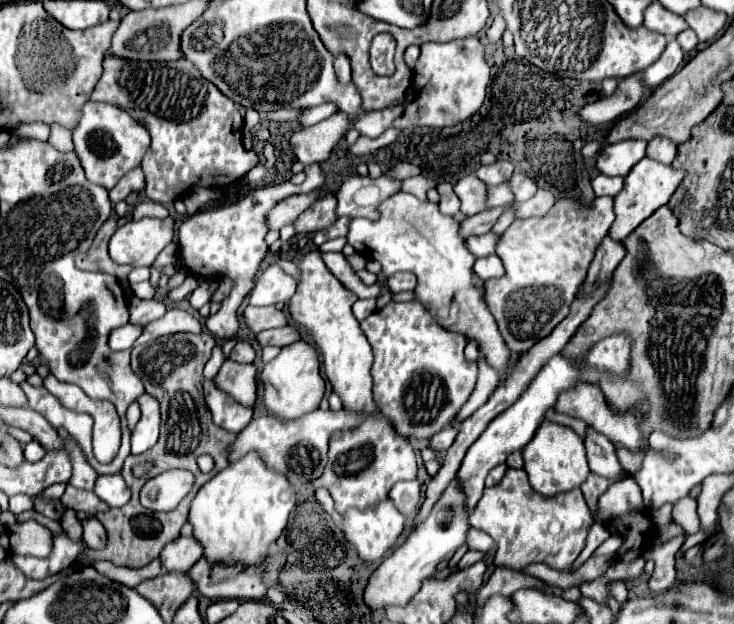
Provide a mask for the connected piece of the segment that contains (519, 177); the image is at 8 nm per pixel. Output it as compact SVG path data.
M515 173L515 175L509 179L509 187L511 187L513 195L515 195L515 201L527 201L527 199L533 195L533 191L537 191L535 181L529 179L529 177L523 175L523 173Z

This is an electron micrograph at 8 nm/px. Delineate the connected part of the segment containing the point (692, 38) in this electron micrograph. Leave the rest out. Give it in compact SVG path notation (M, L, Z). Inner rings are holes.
M685 29L683 33L677 35L677 43L681 45L683 51L695 49L695 45L697 45L697 35L695 35L695 31L693 31L693 29Z

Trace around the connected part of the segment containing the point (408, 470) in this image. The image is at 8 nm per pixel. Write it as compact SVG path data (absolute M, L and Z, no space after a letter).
M367 417L357 429L341 431L331 437L329 463L323 475L315 481L315 487L325 487L335 501L335 509L343 515L351 507L365 509L385 501L397 481L409 479L417 479L417 459L413 445L401 437L393 425L387 423L387 419Z

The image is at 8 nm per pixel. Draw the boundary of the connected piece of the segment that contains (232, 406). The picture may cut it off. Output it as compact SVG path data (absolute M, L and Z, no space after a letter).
M205 381L203 387L205 387L205 403L213 415L213 421L231 433L241 433L251 421L253 409L231 401L229 395L215 389L213 381Z

